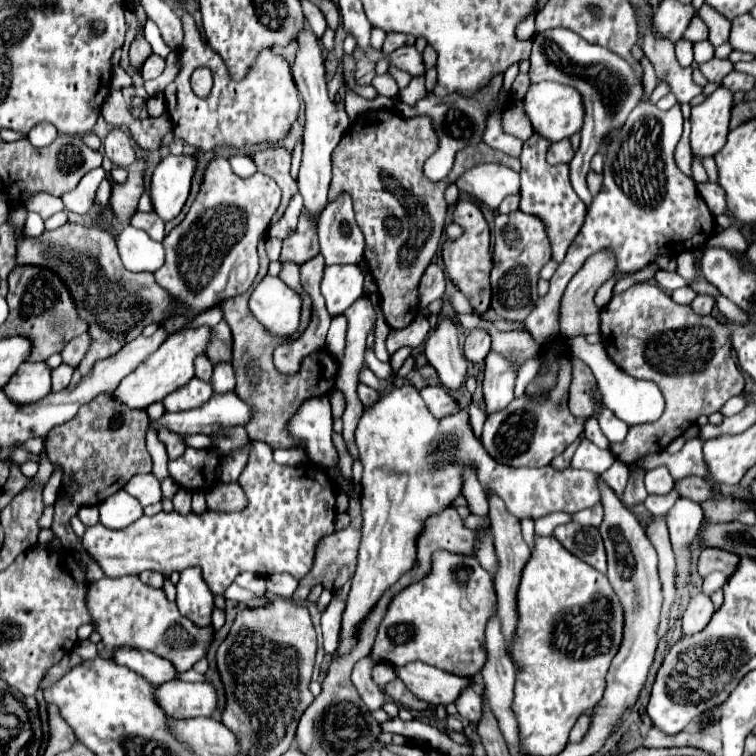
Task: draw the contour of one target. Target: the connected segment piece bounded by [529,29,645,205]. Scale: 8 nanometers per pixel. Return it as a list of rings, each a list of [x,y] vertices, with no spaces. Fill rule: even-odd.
[[[547,29],[535,35],[529,77],[531,77],[531,83],[555,81],[555,83],[571,85],[583,97],[585,125],[581,129],[581,147],[569,163],[569,177],[575,193],[583,199],[585,205],[589,205],[593,199],[585,183],[589,161],[601,149],[603,141],[613,131],[623,127],[631,109],[645,97],[643,79],[637,79],[637,71],[633,71],[629,63],[625,63],[625,59],[621,59],[619,55],[615,55],[613,51],[601,45],[587,43],[585,39],[581,39],[577,33],[569,29]]]

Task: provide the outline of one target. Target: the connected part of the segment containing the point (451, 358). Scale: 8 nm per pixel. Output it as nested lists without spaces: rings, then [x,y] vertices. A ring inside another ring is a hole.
[[[443,313],[441,323],[429,333],[425,343],[427,361],[437,369],[441,385],[457,389],[465,381],[467,361],[459,347],[459,325],[453,313]]]

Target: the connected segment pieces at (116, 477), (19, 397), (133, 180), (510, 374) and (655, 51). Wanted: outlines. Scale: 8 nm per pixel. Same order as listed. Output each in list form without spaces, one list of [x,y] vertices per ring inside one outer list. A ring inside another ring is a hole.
[[[99,395],[97,399],[91,399],[89,403],[85,403],[81,407],[81,411],[67,423],[53,427],[53,431],[49,431],[47,435],[47,457],[53,465],[61,465],[63,467],[63,495],[59,497],[59,501],[55,503],[55,519],[53,519],[53,531],[59,537],[59,541],[63,543],[63,547],[73,547],[77,543],[81,543],[81,539],[75,535],[73,529],[69,529],[69,519],[73,515],[77,515],[77,511],[83,505],[97,505],[103,499],[107,499],[109,495],[117,493],[119,489],[125,487],[125,483],[137,475],[137,473],[151,473],[151,457],[145,449],[145,431],[149,425],[149,415],[147,411],[129,411],[129,407],[125,407],[125,403],[117,403],[117,399],[113,399],[113,395]]]
[[[25,361],[11,381],[5,385],[9,399],[17,403],[35,403],[51,393],[51,369],[45,361],[29,363]]]
[[[136,160],[129,168],[127,183],[114,184],[110,176],[107,180],[110,182],[111,189],[111,207],[115,211],[115,217],[125,223],[129,221],[135,211],[139,197],[143,195],[143,175],[145,175],[145,161]]]
[[[489,351],[485,359],[485,379],[483,379],[483,401],[485,401],[485,415],[493,411],[503,411],[513,401],[513,385],[515,385],[515,371],[511,365]]]
[[[651,27],[645,31],[645,41],[643,41],[643,53],[647,55],[647,59],[651,61],[655,73],[657,73],[657,81],[665,83],[669,87],[669,91],[679,99],[679,103],[691,103],[693,97],[701,95],[701,87],[695,85],[695,81],[691,79],[691,67],[683,69],[677,59],[675,59],[675,51],[673,51],[673,43],[667,39],[657,39],[655,35],[651,35]]]

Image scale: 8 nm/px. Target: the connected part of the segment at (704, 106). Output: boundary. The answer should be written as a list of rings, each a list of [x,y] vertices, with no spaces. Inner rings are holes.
[[[725,85],[717,87],[703,103],[691,107],[691,151],[697,157],[713,157],[725,145],[731,109],[733,109],[733,91],[727,89]]]

